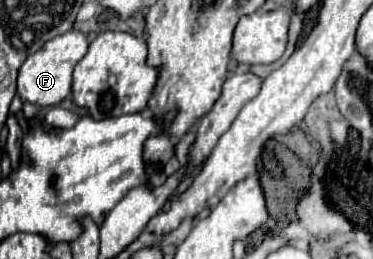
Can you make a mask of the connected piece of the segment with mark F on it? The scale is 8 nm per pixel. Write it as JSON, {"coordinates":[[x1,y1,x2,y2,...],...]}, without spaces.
{"coordinates":[[68,30,62,36,48,40,36,54,28,56,18,74,18,96,22,102,36,106,56,106,72,92,72,70,76,62,86,54,88,38,80,30]]}

